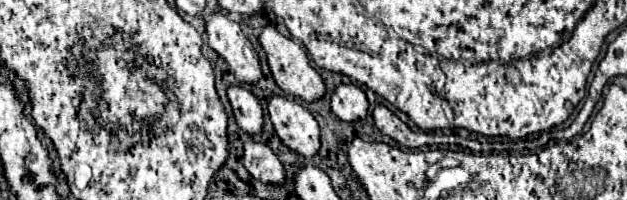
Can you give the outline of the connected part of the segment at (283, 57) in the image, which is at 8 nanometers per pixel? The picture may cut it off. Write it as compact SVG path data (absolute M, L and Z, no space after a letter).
M263 26L261 34L259 34L259 44L263 46L265 54L267 54L267 62L269 62L269 68L271 68L271 74L273 74L273 80L277 82L277 86L283 90L283 92L289 92L305 102L313 102L313 100L319 100L323 94L325 94L325 84L319 76L317 70L313 70L309 66L309 58L305 54L305 50L293 42L291 38L285 38L283 34L277 32L275 26Z

